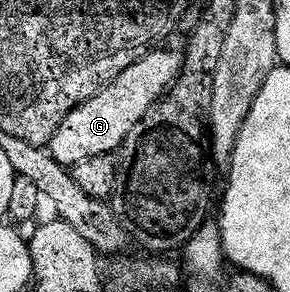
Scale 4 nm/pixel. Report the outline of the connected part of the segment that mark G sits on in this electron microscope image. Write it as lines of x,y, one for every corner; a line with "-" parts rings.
157,50
146,54
134,66
126,69
118,79
108,84
97,96
79,104
62,122
62,126
54,134
50,145
50,153
57,163
66,169
73,169
78,162
86,162
86,158
98,158
115,153
124,144
124,139
146,118
152,107
168,93
180,78
184,65
184,57
179,51
164,52

